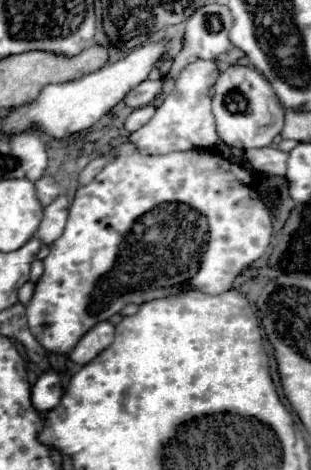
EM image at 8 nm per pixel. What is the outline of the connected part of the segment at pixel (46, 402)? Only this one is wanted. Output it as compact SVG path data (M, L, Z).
M47 371L31 389L31 401L39 411L51 411L61 401L61 383L55 371Z

